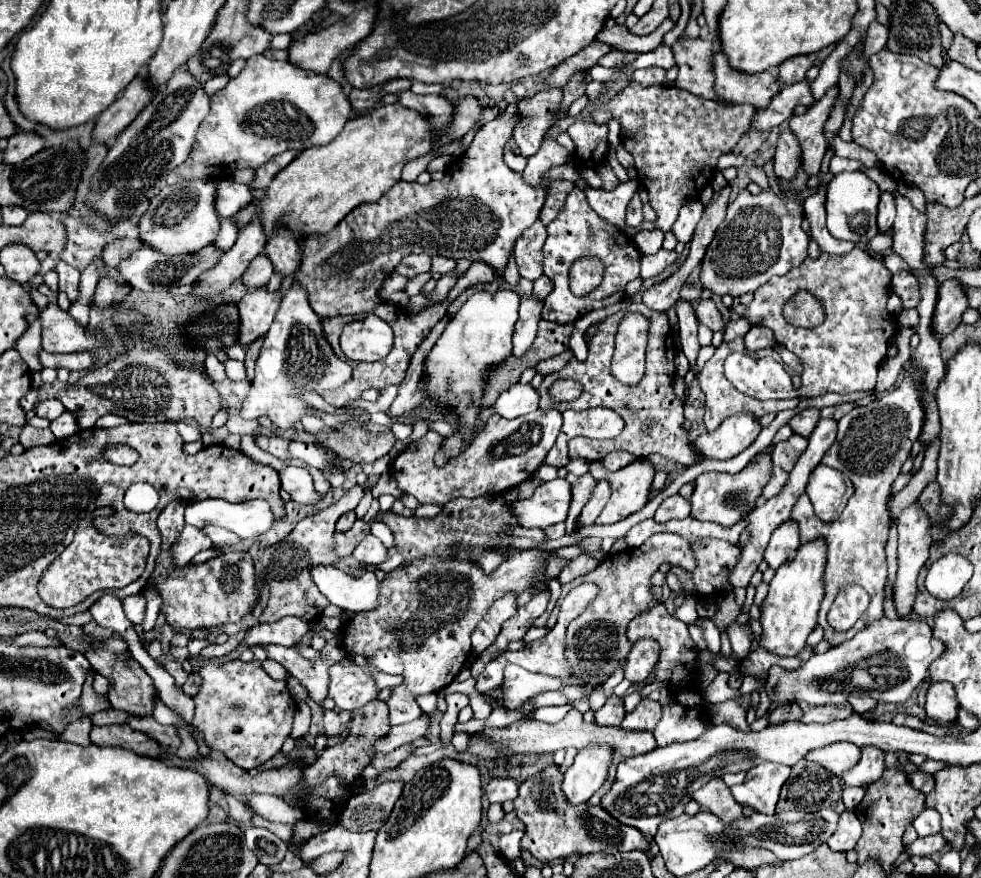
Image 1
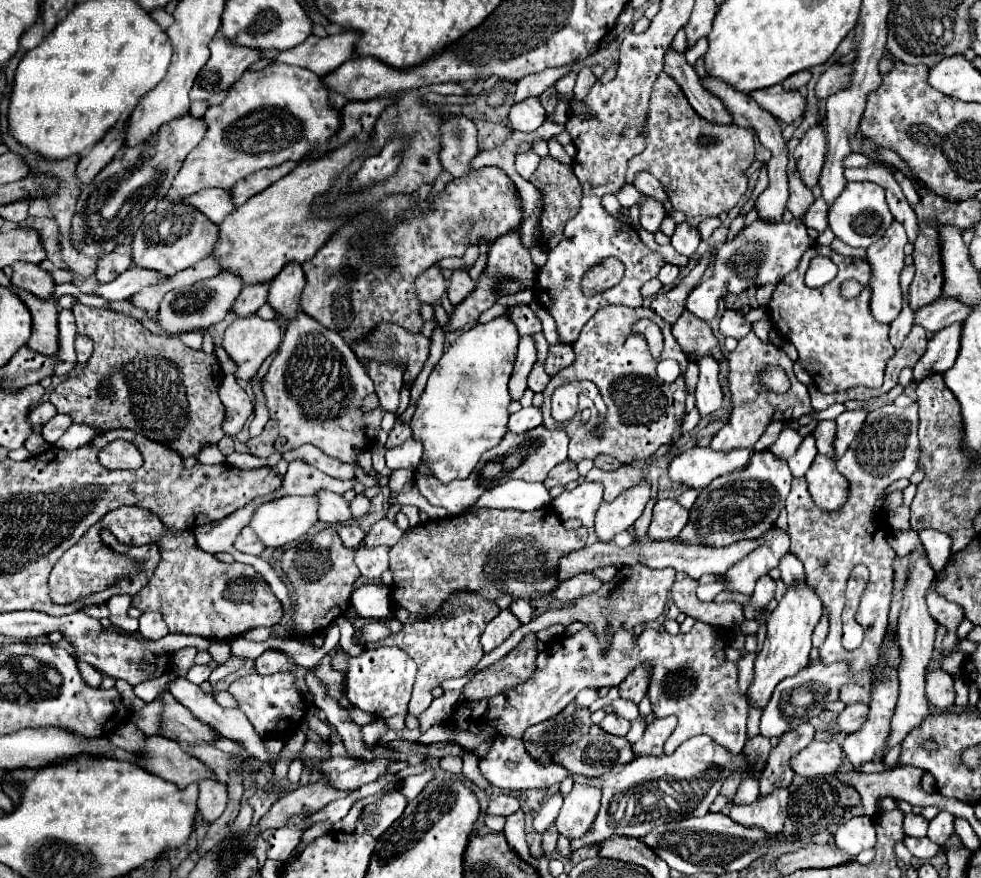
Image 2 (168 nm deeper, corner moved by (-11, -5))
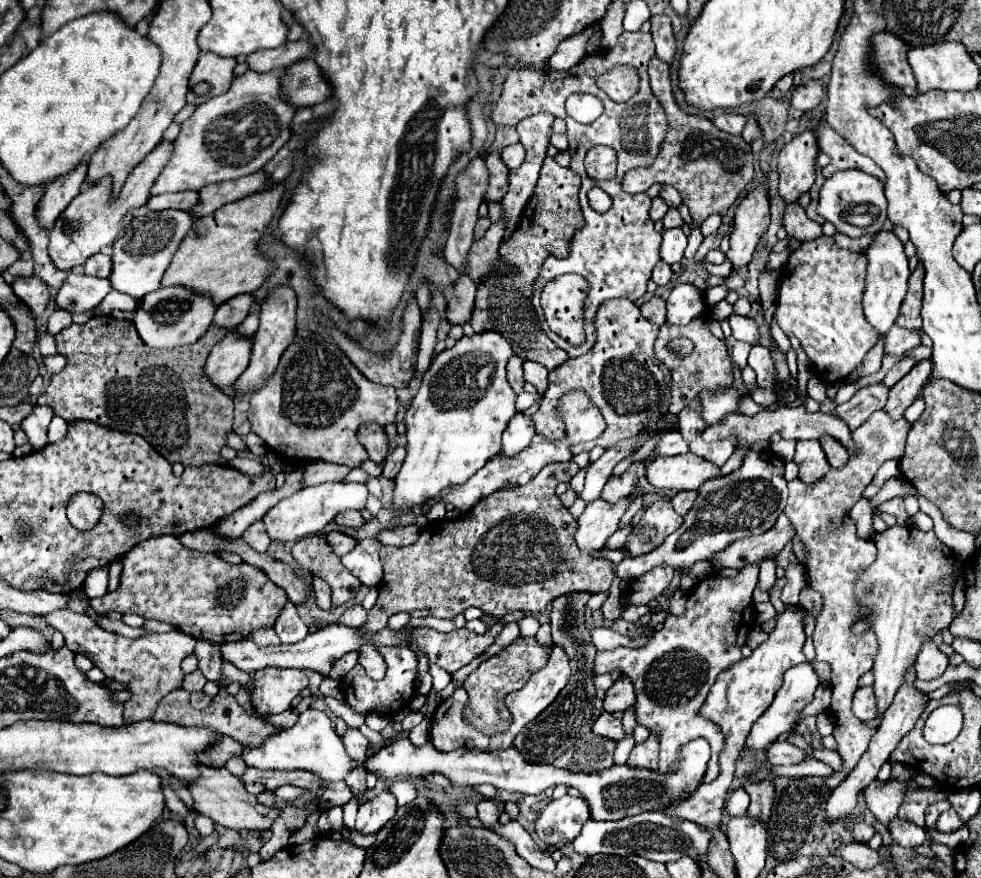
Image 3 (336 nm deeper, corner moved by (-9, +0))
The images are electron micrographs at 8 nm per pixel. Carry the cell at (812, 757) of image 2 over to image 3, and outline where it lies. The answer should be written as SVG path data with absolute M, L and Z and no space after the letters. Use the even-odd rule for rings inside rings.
M775 742L769 750L767 750L767 760L771 764L801 764L805 760L809 760L809 752L801 750L789 742Z

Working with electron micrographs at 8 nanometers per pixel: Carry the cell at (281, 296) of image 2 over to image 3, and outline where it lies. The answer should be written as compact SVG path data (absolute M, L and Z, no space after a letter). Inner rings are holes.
M279 284L277 288L273 288L259 304L261 310L261 324L255 332L253 338L253 352L251 352L251 362L247 366L247 370L237 378L237 382L233 384L235 390L253 390L259 388L265 378L269 374L273 374L273 370L279 364L281 354L285 352L285 348L291 344L291 340L295 338L295 312L297 312L297 298L295 298L295 290L287 284Z

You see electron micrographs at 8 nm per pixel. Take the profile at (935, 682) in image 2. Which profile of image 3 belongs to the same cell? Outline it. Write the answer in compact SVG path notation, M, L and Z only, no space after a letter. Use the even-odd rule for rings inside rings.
M933 642L923 644L923 648L917 656L917 664L915 664L917 678L935 680L945 672L945 668L947 668L947 656Z

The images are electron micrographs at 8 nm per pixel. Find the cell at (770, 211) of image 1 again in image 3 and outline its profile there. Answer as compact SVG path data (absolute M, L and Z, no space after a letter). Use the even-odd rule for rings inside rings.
M677 284L667 298L667 324L689 324L705 312L703 292L695 284Z

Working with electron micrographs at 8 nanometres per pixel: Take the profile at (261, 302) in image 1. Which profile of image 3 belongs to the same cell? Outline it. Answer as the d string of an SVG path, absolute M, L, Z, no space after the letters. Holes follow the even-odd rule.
M229 330L229 334L213 346L205 364L205 372L217 388L223 390L225 386L235 384L235 380L245 372L251 360L251 346L253 338L243 336L237 330Z

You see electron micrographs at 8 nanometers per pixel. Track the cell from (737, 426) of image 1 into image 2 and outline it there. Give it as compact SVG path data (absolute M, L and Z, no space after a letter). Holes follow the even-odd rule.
M689 447L669 465L669 479L689 489L701 489L713 479L745 467L749 457L749 449L713 451L711 447Z

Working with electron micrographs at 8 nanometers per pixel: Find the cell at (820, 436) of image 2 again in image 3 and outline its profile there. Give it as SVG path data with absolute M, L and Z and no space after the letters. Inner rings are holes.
M823 436L821 440L821 446L827 454L827 460L833 468L841 468L845 462L847 462L847 448L845 446L839 446L839 442L835 442L835 438L827 438Z

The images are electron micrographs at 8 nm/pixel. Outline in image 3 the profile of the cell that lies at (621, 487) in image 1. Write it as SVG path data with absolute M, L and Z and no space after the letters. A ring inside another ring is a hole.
M625 496L615 504L609 504L605 500L595 500L587 504L585 512L581 514L579 530L575 534L575 542L583 552L599 550L605 546L607 538L617 530L621 516L627 512L631 504L631 498Z

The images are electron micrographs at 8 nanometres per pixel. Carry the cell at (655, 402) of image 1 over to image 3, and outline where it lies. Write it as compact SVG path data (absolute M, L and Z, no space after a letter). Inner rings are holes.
M613 298L603 302L603 306L599 306L599 314L595 318L595 332L597 342L587 354L571 358L559 368L549 372L549 388L543 394L543 404L531 416L535 422L535 430L539 434L547 436L549 440L563 438L565 428L561 416L557 414L557 400L569 388L583 388L605 414L607 428L603 436L599 436L599 440L571 446L573 454L591 450L593 446L611 448L623 440L643 438L647 434L645 432L645 424L649 420L647 414L663 418L663 414L669 412L671 404L671 368L667 368L653 354L653 342L659 334L659 326L647 322L647 318L643 318L641 310L631 300Z

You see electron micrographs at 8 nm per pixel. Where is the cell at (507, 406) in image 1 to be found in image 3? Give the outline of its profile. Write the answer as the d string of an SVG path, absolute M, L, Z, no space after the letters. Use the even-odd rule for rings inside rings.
M517 412L515 418L507 424L507 430L503 432L503 446L501 454L503 456L513 456L527 448L531 444L531 438L535 434L535 424L531 422L531 416Z

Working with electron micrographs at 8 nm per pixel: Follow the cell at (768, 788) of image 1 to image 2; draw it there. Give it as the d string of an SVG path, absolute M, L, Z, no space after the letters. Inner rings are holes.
M781 787L769 793L765 799L759 797L751 805L745 805L745 807L733 805L729 817L743 827L759 827L769 837L773 837L783 829L783 823L787 819L787 797L789 797L789 791Z

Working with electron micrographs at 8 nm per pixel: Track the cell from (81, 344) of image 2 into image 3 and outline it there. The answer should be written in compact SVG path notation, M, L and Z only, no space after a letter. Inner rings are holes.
M56 354L55 356L43 357L43 363L50 373L55 374L63 370L67 364L67 359L60 354Z

